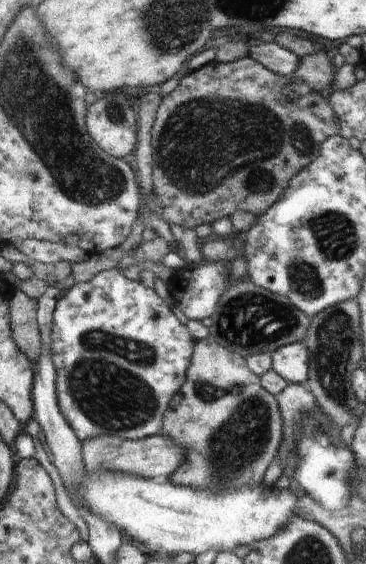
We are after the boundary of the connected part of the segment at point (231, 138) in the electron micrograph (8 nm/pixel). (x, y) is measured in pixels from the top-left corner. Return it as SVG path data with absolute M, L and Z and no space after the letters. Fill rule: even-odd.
M250 56L237 59L230 63L220 63L212 61L202 66L198 71L192 70L180 85L171 93L162 98L160 106L157 108L156 119L150 130L152 144L153 161L153 195L159 206L159 217L168 225L177 223L186 229L194 229L203 223L212 224L218 218L232 215L236 210L250 211L252 215L261 216L273 203L282 197L284 190L288 187L291 177L294 177L300 170L308 167L321 152L321 143L330 136L338 136L341 130L339 119L334 113L332 106L324 100L321 94L311 91L299 99L291 99L284 94L284 87L291 78L274 73L260 62ZM252 165L252 181L248 181L248 167Z

